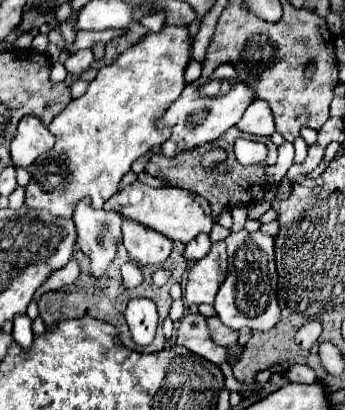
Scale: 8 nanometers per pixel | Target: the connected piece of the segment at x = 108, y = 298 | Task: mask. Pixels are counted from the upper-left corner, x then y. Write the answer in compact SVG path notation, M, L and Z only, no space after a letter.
M122 241L118 243L118 257L114 259L114 263L110 263L110 267L106 269L106 275L102 275L102 279L94 279L94 275L90 275L90 259L86 259L86 255L78 253L78 261L80 261L80 277L72 283L72 285L66 285L62 289L56 289L56 291L50 291L50 293L44 293L40 299L38 299L38 309L40 309L40 317L44 319L46 327L54 327L54 323L58 321L64 321L64 319L76 319L76 317L84 317L84 315L100 315L100 321L106 321L106 323L114 323L118 329L120 329L120 335L122 335L122 343L128 347L128 349L136 349L140 351L142 347L138 347L136 343L132 343L132 337L130 337L130 331L128 331L128 325L124 321L124 315L122 315L122 307L126 305L128 299L132 297L148 297L152 301L156 301L158 305L158 313L160 315L168 315L168 309L170 309L170 285L172 281L174 283L180 283L182 281L182 275L188 267L188 261L184 257L184 243L174 243L172 247L172 253L168 257L168 261L162 265L162 269L168 269L170 273L174 273L174 279L170 277L168 283L164 287L152 287L152 273L156 271L156 267L146 267L144 271L144 283L134 287L134 289L126 289L122 285L122 275L120 275L120 265L128 261L128 253L126 249L122 247Z

